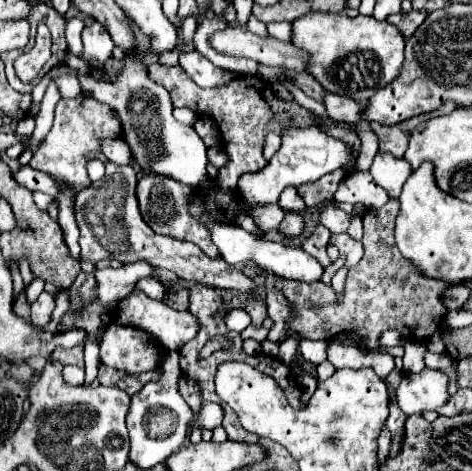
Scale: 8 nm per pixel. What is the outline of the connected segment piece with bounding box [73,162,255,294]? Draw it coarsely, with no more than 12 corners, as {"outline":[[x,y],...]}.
{"outline":[[133,166],[73,200],[79,264],[145,260],[189,282],[253,292],[255,284],[195,244],[141,218]]}

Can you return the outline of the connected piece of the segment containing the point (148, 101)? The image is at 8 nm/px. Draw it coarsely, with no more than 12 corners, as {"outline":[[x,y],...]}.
{"outline":[[139,48],[115,82],[77,74],[87,96],[121,114],[133,160],[193,188],[207,148],[171,116]]}

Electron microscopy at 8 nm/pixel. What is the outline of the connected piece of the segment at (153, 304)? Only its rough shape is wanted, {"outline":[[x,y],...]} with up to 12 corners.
{"outline":[[133,292],[117,310],[119,324],[139,326],[167,350],[181,350],[201,322]]}

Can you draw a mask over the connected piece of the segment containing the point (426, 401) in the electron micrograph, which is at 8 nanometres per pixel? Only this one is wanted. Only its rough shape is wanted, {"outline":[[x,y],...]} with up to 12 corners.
{"outline":[[433,368],[405,374],[397,404],[407,416],[449,400],[449,376]]}

